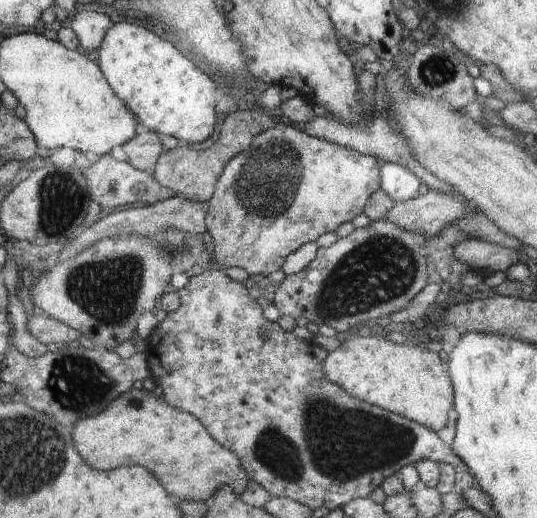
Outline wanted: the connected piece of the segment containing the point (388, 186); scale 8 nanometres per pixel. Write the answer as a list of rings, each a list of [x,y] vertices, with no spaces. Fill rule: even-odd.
[[[384,163],[380,169],[382,189],[393,202],[407,201],[423,191],[421,182],[406,167]]]

